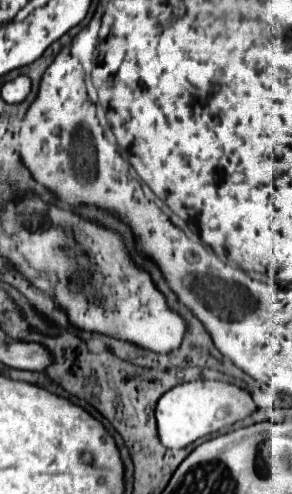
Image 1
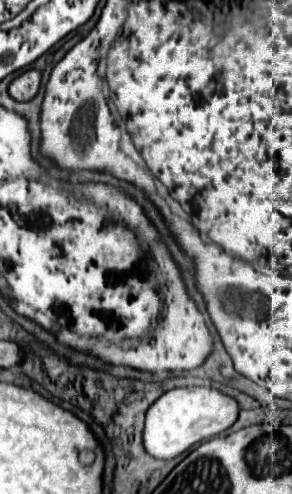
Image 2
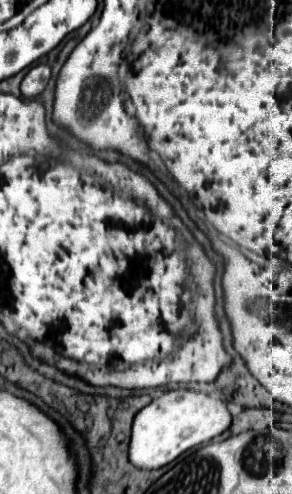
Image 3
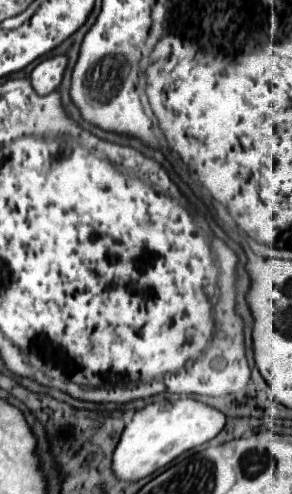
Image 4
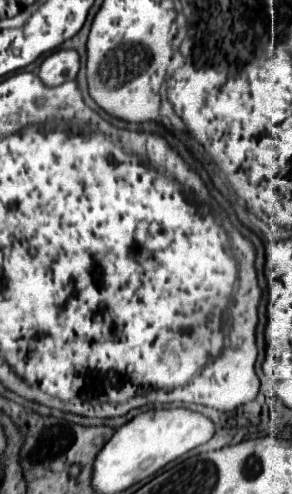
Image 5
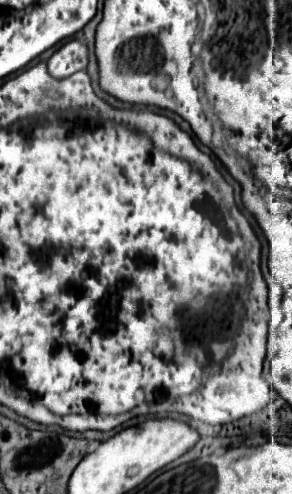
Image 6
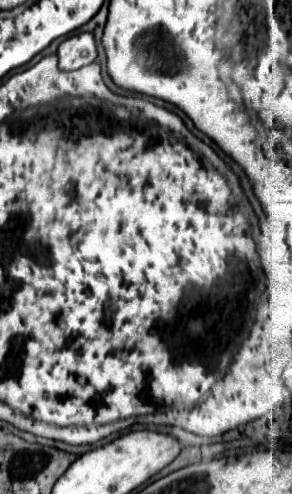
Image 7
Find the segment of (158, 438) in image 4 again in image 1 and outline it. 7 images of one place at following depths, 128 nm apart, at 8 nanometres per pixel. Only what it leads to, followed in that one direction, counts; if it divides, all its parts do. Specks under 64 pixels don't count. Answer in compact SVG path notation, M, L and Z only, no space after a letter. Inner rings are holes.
M196 380L196 382L184 382L168 390L156 406L156 420L158 420L158 434L160 442L166 448L184 448L192 444L194 440L214 434L222 428L232 426L238 420L244 420L252 412L256 412L258 406L252 400L250 392L236 384L218 382L218 380Z

